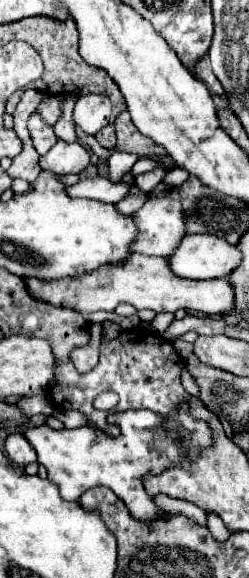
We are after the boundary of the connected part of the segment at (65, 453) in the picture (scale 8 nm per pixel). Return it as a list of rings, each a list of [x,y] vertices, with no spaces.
[[[181,402],[175,416],[161,418],[151,410],[125,410],[111,414],[111,424],[121,428],[117,438],[89,426],[75,430],[53,430],[47,424],[27,428],[25,438],[37,452],[37,462],[49,470],[49,480],[59,486],[59,492],[67,500],[77,500],[91,486],[107,484],[127,506],[129,514],[141,522],[153,522],[153,518],[167,518],[145,492],[143,476],[161,474],[167,468],[175,468],[183,462],[195,462],[203,448],[213,446],[213,434],[209,424],[197,420],[189,412],[189,404]]]

